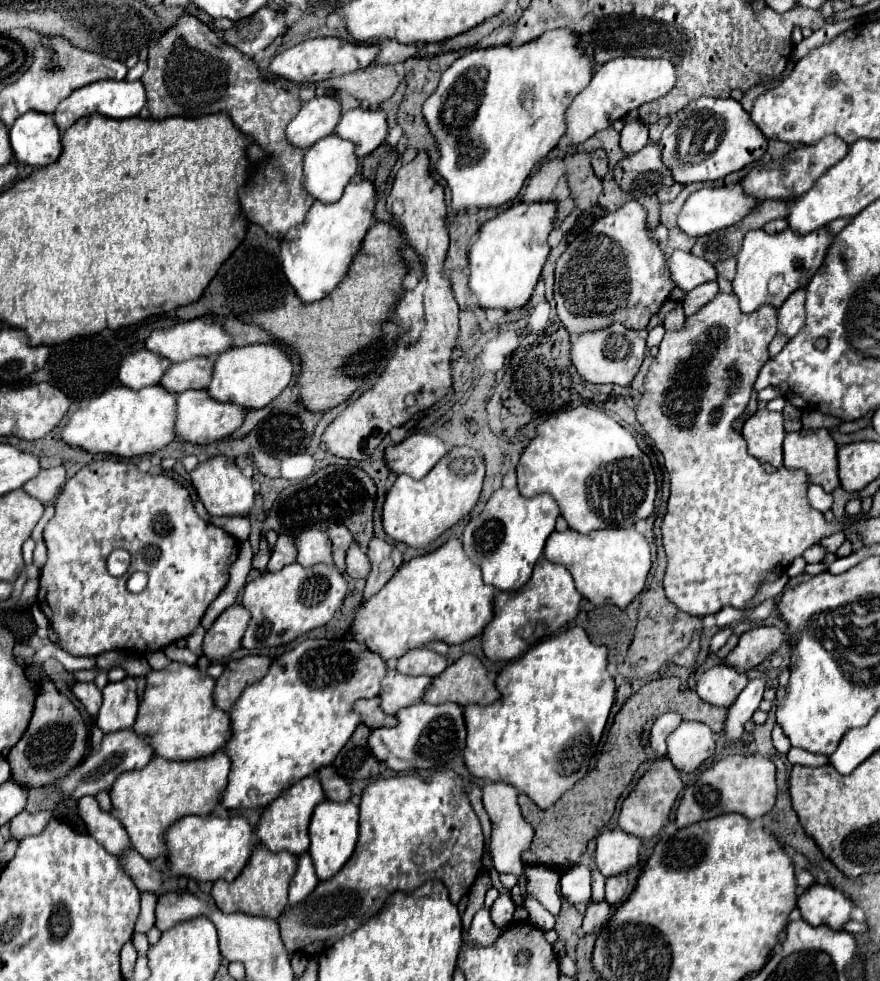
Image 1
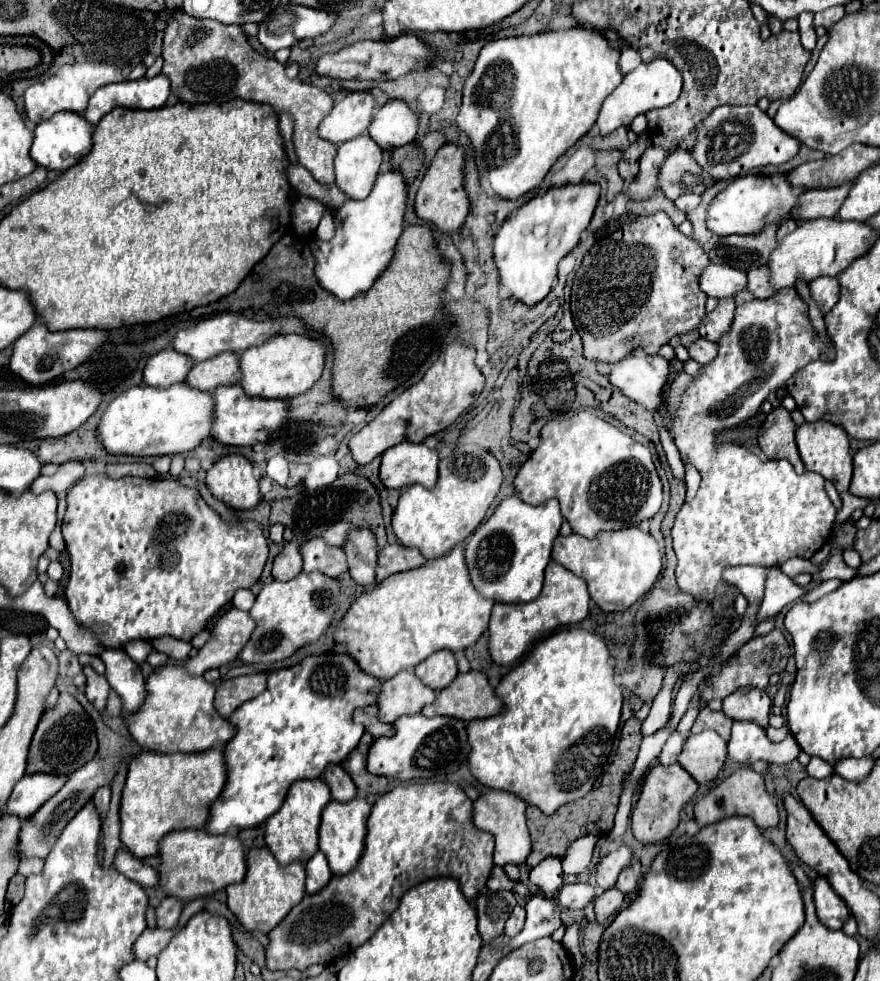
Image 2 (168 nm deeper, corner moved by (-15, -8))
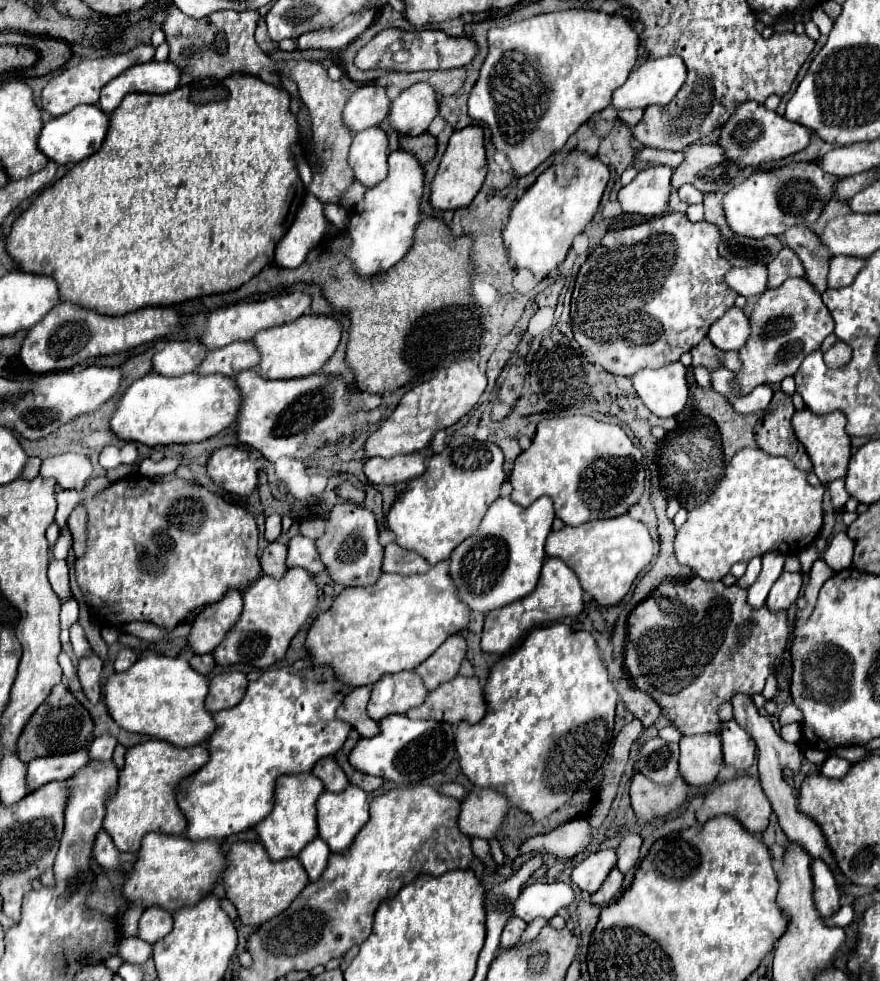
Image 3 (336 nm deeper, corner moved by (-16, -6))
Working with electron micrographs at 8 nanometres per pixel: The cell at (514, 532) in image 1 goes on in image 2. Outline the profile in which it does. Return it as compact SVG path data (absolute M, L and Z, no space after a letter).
M517 496L505 498L493 516L483 522L465 546L465 560L475 588L497 602L531 602L543 586L543 570L551 560L553 542L559 536L563 516L557 500L529 506Z

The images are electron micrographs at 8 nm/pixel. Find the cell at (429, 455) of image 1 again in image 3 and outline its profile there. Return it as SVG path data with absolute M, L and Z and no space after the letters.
M398 454L392 458L368 458L364 462L364 474L372 484L400 484L418 478L426 468L426 458L416 454Z

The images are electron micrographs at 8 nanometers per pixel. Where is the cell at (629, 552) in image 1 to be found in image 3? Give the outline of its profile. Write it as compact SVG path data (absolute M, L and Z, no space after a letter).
M622 514L620 518L586 522L576 528L564 526L558 532L550 532L546 538L546 556L566 562L576 572L584 592L588 592L600 606L614 606L626 596L636 576L650 566L654 542L642 522Z

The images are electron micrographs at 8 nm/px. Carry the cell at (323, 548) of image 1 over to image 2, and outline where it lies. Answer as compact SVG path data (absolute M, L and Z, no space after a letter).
M313 538L301 546L301 556L303 556L303 572L313 572L319 570L325 576L339 578L341 574L347 572L347 558L343 548L335 546L331 548L325 544L323 538Z

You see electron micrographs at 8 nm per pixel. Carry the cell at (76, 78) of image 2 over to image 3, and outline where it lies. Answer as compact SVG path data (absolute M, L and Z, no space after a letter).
M140 44L136 48L132 48L126 54L114 54L114 56L104 56L104 58L94 58L94 60L82 60L80 64L66 68L64 72L60 72L58 76L54 76L48 86L42 92L42 110L50 112L52 116L62 116L66 112L70 112L72 108L80 106L80 104L96 104L100 98L100 90L114 80L116 76L120 76L126 68L134 66L134 64L142 64L154 58L154 46L150 44Z

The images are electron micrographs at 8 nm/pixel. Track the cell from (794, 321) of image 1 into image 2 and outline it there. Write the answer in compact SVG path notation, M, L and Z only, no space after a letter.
M817 278L809 284L811 290L811 298L815 300L815 304L821 308L821 314L825 316L835 302L839 300L839 284L835 278Z

